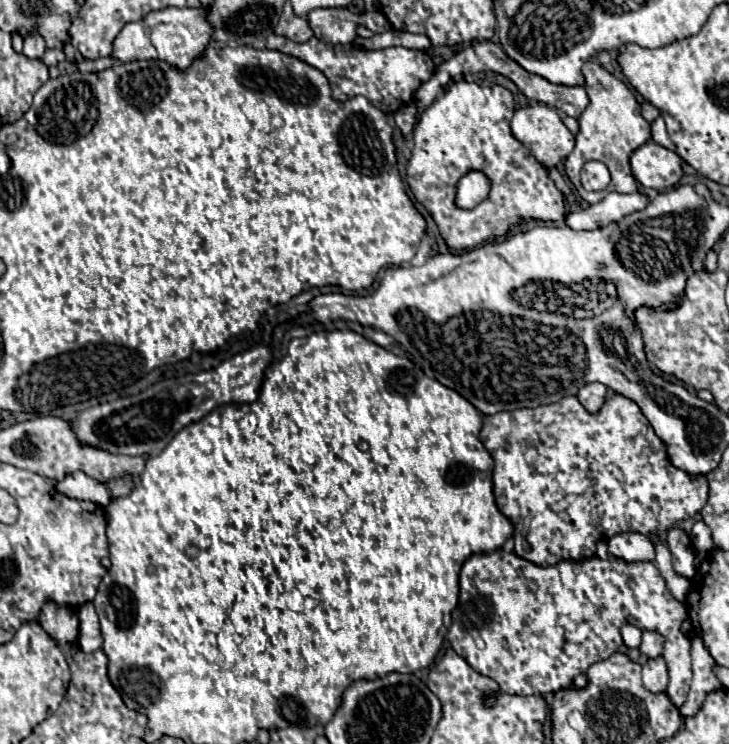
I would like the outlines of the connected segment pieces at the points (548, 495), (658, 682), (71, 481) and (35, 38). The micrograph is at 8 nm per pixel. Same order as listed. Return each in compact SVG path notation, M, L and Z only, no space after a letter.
M615 394L605 400L603 408L589 414L575 396L557 404L539 408L519 408L483 416L481 442L495 460L493 484L499 510L515 524L513 552L533 564L551 566L561 558L579 560L595 554L595 544L605 536L619 532L667 534L675 572L683 578L695 576L695 552L685 530L675 528L677 522L693 518L707 502L707 478L689 476L669 464L663 442L655 436L651 424L639 406Z
M651 658L645 666L643 666L643 686L649 692L665 692L667 690L667 666L665 660L659 658Z
M83 472L69 474L63 482L57 484L57 492L75 498L75 500L87 500L99 506L107 506L111 500L111 492L107 490L105 484L85 476Z
M29 34L29 36L25 38L23 52L25 52L25 56L31 58L31 60L41 60L43 54L45 54L45 40L43 40L39 34Z

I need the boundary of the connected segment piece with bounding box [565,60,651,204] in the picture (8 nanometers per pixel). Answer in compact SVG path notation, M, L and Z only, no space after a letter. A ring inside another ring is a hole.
M587 62L583 66L583 76L585 76L585 90L589 94L589 106L583 110L583 114L579 116L579 134L577 134L577 142L573 152L567 156L565 160L565 172L569 176L569 180L573 182L573 186L577 188L579 196L589 202L595 204L599 200L603 200L609 192L637 192L637 180L631 174L631 154L643 146L645 142L651 140L651 128L649 122L641 116L641 106L635 100L633 92L621 82L617 80L613 74L609 74L605 68L601 68L595 62ZM589 160L599 160L603 162L609 172L611 172L611 184L603 190L603 192L585 192L581 182L579 182L579 170L585 162Z

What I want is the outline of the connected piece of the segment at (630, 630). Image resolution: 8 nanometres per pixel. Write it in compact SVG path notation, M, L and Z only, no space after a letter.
M625 624L621 628L621 636L623 636L623 642L625 642L627 648L639 648L639 644L641 644L641 630L637 626Z

